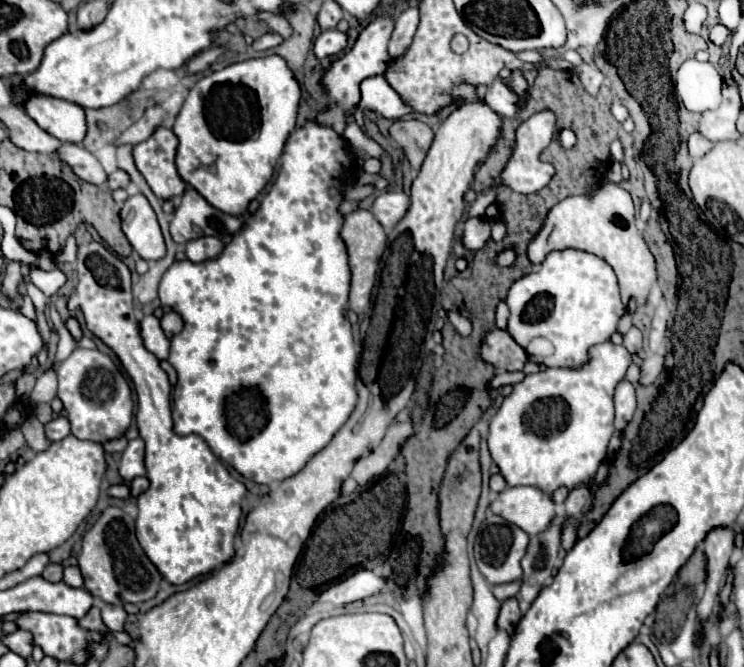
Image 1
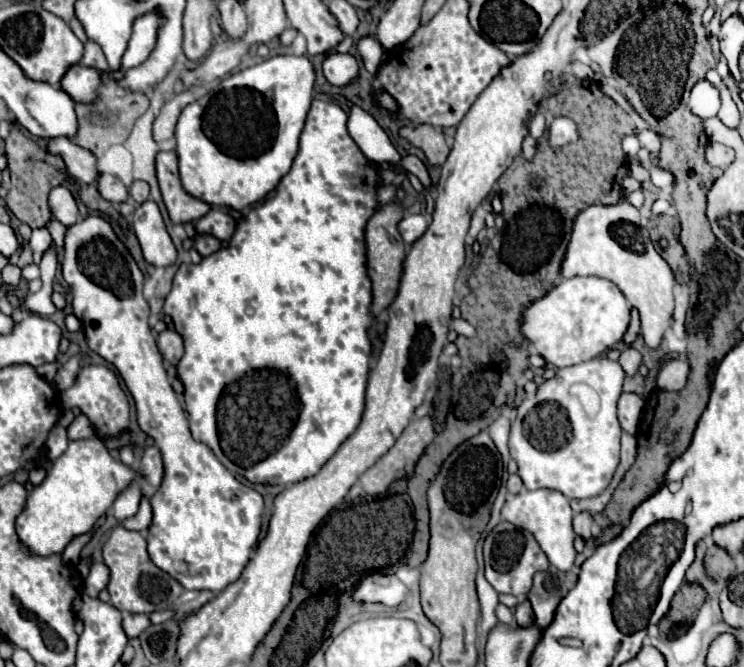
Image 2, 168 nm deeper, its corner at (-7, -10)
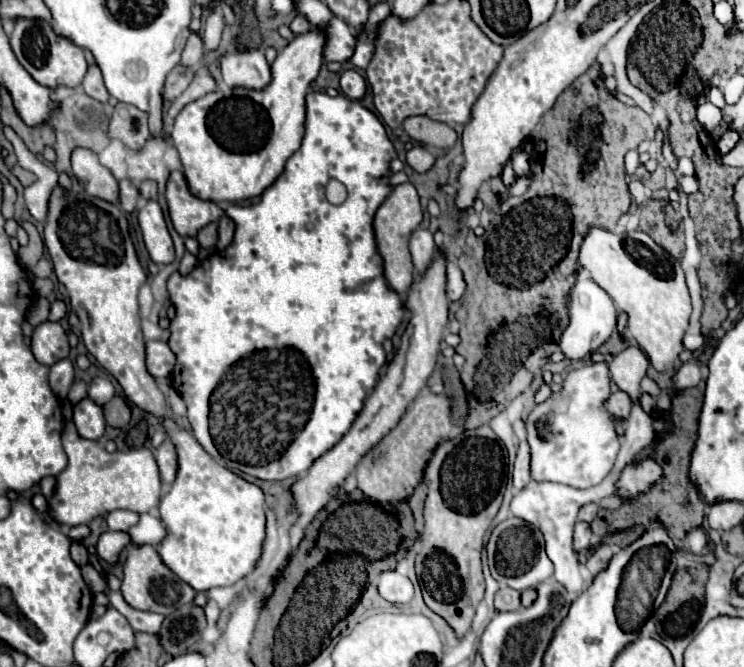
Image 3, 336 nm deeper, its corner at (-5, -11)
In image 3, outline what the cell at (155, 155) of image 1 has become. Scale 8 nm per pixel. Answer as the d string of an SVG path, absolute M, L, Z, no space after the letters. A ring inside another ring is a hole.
M170 172L166 184L166 202L170 220L180 236L196 236L200 228L216 222L224 210L216 202L204 202L190 194L182 172Z

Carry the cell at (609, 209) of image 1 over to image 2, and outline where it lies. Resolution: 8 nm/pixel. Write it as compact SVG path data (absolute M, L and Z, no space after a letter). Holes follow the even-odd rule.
M622 199L618 205L592 205L586 211L582 211L576 217L576 227L572 229L572 243L568 245L564 263L562 263L562 277L576 277L576 275L594 275L594 277L602 277L608 279L612 283L618 285L618 289L622 291L622 295L628 299L630 305L638 309L640 313L640 333L644 337L644 343L650 349L658 349L664 337L664 331L670 327L672 323L672 315L674 315L674 295L672 289L676 285L674 273L670 269L670 265L658 255L658 251L654 249L648 231L640 225L640 213L636 207L632 207L628 203L628 199Z

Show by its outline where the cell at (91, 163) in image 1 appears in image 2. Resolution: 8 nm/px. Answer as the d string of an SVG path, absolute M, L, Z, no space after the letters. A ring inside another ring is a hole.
M100 175L98 191L110 203L124 203L128 199L128 187L114 175Z

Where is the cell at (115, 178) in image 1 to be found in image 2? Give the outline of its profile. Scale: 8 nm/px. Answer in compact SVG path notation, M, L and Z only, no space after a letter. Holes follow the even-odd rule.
M134 181L130 185L130 197L136 201L136 203L144 203L148 197L150 197L150 187L148 183L144 181Z

